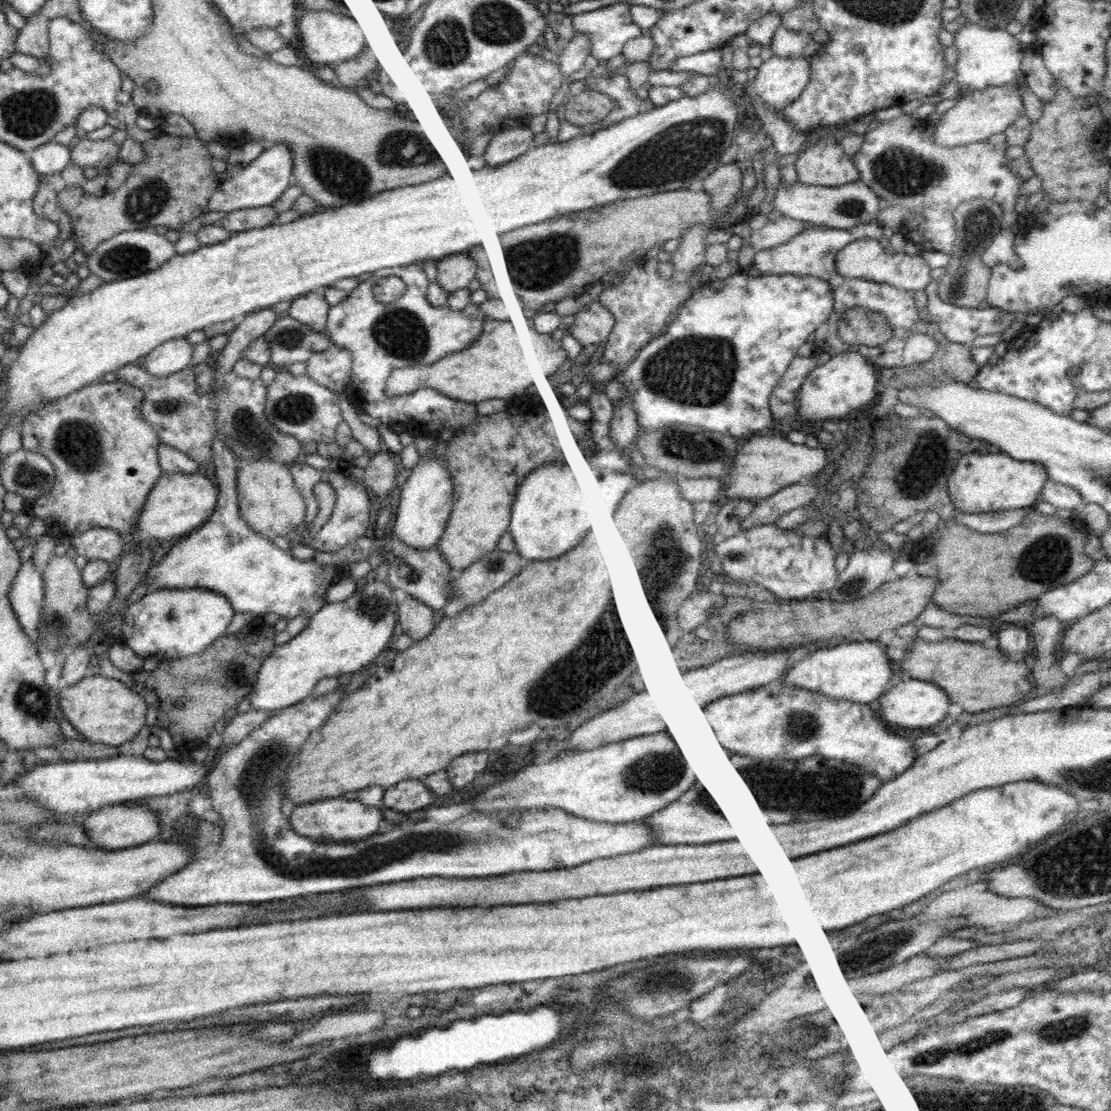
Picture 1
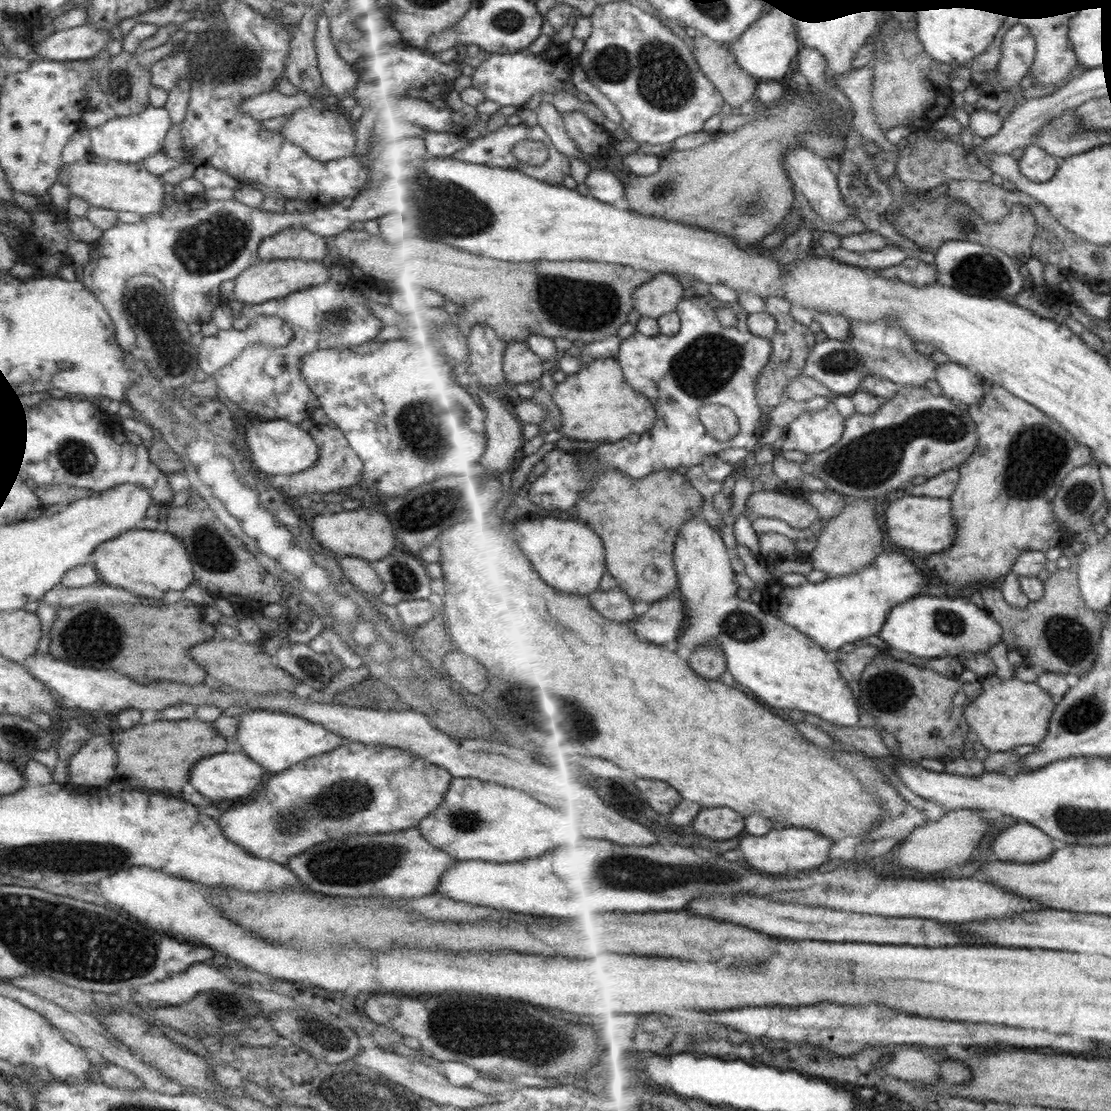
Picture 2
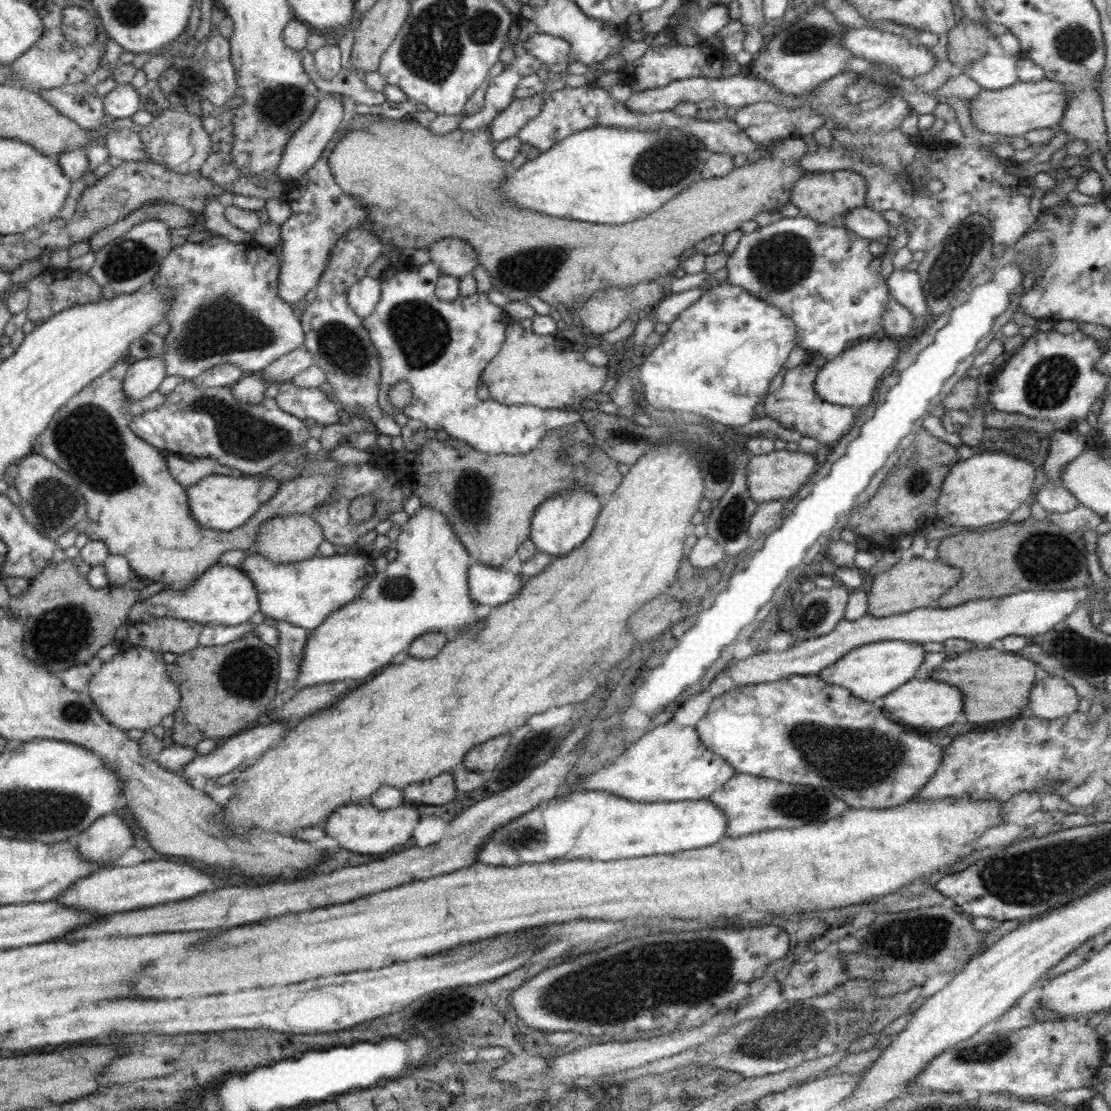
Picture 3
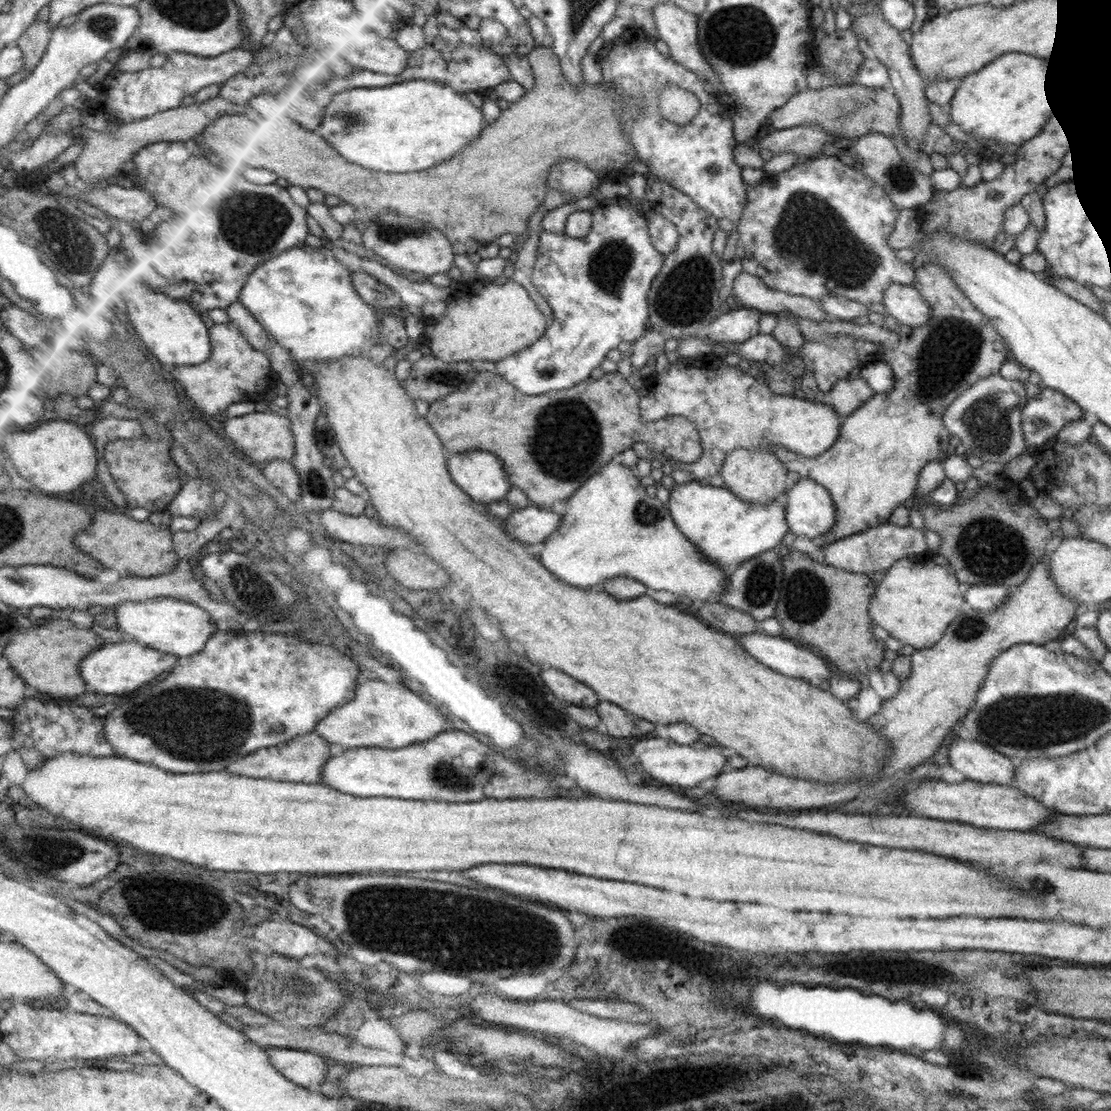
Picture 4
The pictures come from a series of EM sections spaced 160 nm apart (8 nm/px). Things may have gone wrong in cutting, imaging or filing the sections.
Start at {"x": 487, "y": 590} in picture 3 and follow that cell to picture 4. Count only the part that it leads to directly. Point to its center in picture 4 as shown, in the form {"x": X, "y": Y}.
{"x": 530, "y": 525}

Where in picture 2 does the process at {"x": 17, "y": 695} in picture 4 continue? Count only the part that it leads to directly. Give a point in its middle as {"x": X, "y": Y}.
{"x": 96, "y": 765}

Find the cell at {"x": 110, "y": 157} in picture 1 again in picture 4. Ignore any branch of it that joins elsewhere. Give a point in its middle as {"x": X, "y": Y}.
{"x": 1011, "y": 99}

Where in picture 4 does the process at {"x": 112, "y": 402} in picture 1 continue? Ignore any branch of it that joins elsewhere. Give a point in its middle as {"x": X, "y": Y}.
{"x": 874, "y": 466}

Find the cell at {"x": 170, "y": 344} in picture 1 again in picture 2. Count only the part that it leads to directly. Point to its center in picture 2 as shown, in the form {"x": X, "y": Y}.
{"x": 960, "y": 384}

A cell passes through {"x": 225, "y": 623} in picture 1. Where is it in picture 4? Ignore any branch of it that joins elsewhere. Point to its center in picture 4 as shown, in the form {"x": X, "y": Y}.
{"x": 809, "y": 513}

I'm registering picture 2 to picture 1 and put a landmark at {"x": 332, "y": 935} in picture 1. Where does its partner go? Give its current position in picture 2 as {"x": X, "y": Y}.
{"x": 806, "y": 958}

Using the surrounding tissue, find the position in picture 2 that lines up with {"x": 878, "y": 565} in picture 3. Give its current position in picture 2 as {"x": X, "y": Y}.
{"x": 254, "y": 631}

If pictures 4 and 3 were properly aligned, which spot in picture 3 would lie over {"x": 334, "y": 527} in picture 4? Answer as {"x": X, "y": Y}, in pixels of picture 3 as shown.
{"x": 716, "y": 573}

